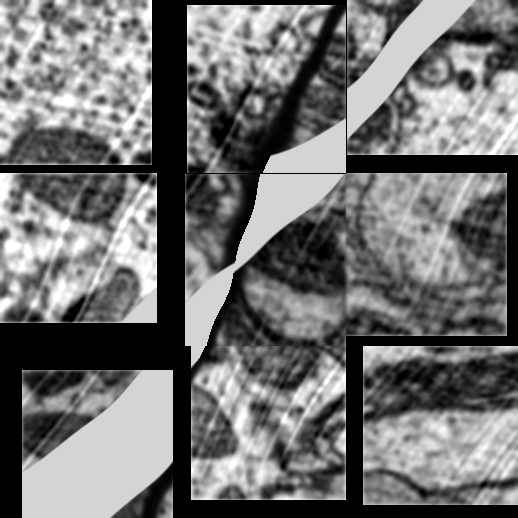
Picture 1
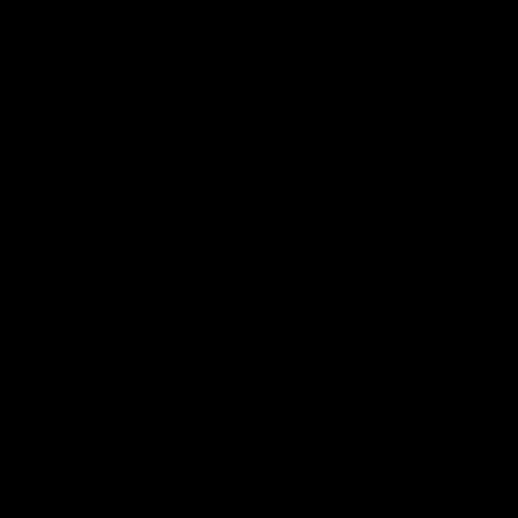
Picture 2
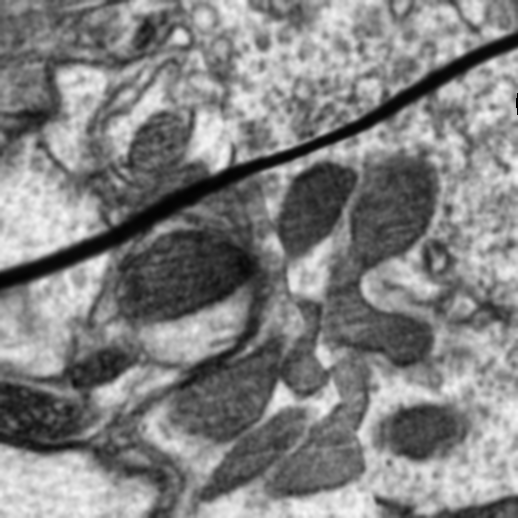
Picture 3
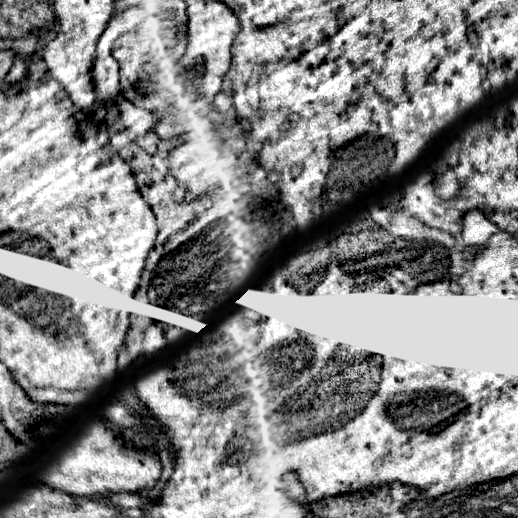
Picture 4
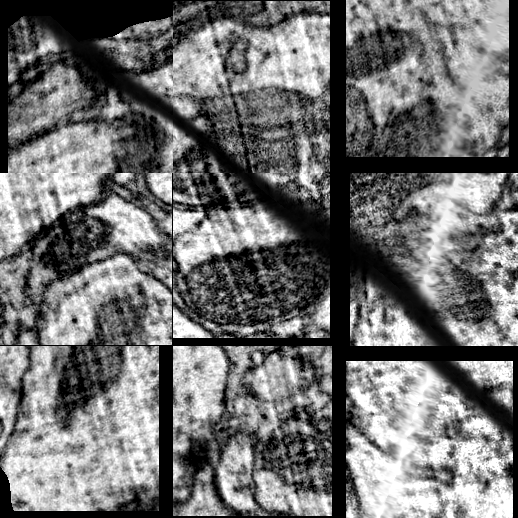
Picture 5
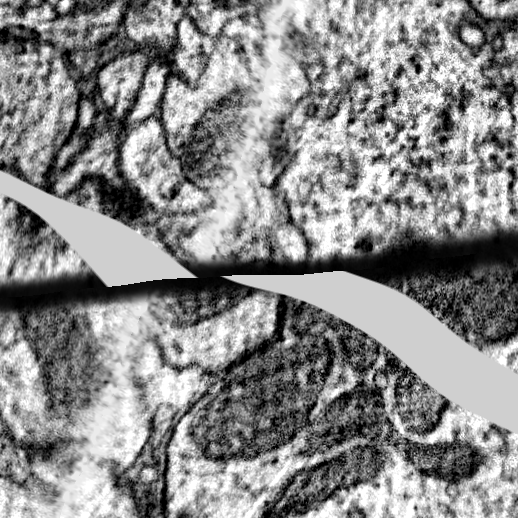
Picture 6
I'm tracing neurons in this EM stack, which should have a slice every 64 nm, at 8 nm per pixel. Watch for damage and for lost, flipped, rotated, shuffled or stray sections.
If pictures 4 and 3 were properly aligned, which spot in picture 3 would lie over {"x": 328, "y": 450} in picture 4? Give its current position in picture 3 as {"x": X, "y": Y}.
{"x": 328, "y": 503}

